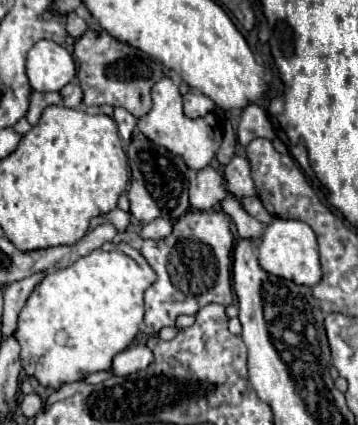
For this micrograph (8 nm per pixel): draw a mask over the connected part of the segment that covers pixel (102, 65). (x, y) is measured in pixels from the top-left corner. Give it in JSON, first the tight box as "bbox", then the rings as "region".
{"bbox":[75,30,163,118],"region":[[[87,30],[75,42],[75,60],[85,106],[121,106],[135,118],[143,118],[151,110],[151,88],[163,78],[161,64],[151,56],[117,42],[103,30]]]}

